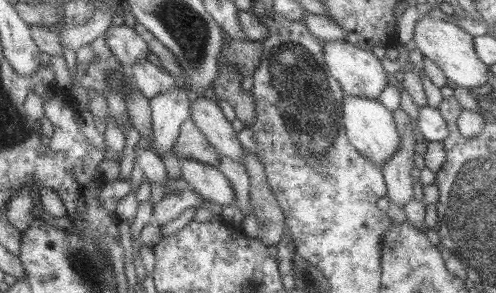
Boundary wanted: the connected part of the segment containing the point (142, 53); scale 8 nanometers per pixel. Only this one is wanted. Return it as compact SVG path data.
M124 24L110 25L104 31L103 38L116 62L120 62L122 66L130 67L138 62L144 62L148 56L149 50L145 40L138 36L133 28Z

